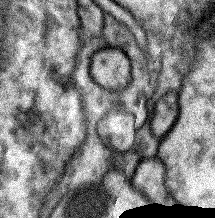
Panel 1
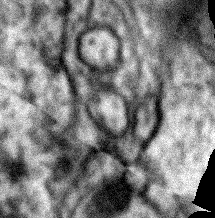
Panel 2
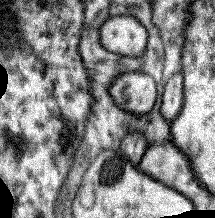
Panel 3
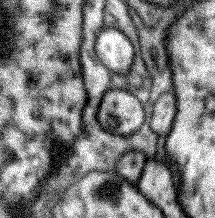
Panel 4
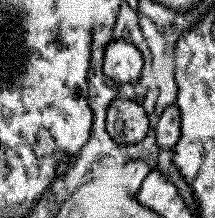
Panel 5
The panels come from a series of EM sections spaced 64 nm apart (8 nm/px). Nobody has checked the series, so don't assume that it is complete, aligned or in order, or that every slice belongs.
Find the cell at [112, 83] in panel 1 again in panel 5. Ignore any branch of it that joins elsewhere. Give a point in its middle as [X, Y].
[123, 62]

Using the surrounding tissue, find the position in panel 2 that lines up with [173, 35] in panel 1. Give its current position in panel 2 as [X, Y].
[152, 37]

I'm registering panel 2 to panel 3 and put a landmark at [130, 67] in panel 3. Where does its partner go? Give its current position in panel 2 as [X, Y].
[100, 79]

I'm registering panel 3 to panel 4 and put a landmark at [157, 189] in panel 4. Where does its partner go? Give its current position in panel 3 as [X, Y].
[170, 166]

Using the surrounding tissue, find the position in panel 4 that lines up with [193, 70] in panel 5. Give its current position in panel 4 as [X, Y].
[182, 53]

